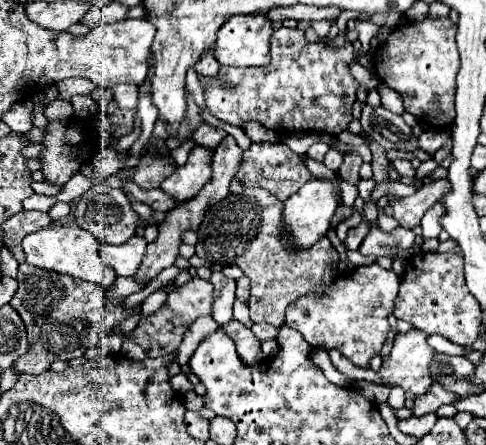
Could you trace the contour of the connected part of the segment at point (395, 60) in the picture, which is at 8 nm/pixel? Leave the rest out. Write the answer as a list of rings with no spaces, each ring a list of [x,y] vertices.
[[[448,17],[398,25],[376,53],[378,79],[400,93],[404,109],[430,129],[448,129],[456,117],[454,95],[458,69],[460,59],[456,51],[456,25]]]

